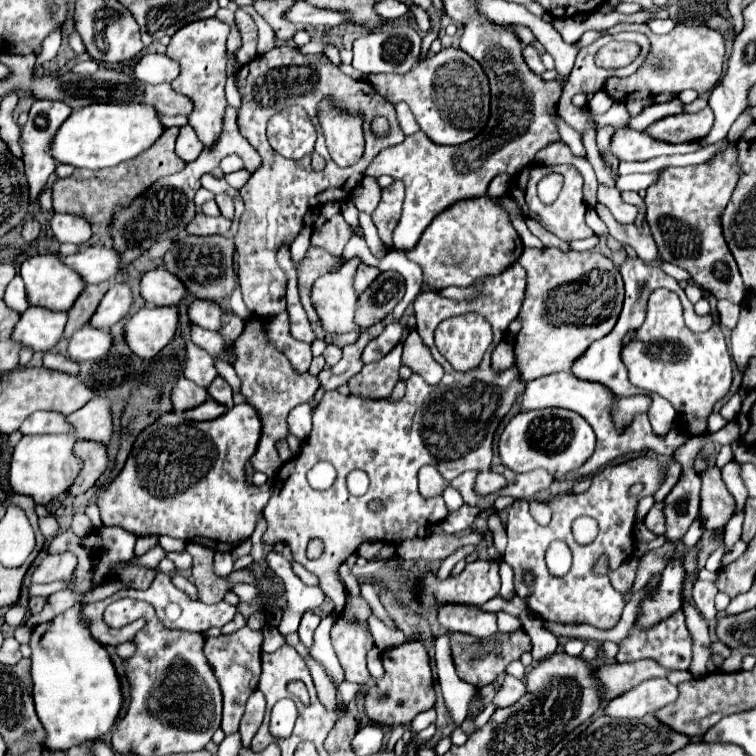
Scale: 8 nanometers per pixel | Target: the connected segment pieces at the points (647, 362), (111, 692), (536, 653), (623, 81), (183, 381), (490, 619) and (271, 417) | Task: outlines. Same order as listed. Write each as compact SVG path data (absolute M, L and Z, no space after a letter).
M656 290L648 298L644 324L622 348L622 360L634 386L656 392L672 402L680 432L698 438L708 436L708 416L714 404L728 394L733 379L734 363L718 324L702 334L690 332L682 322L682 304L678 296L670 290Z
M82 604L72 606L70 610L58 614L54 620L36 626L32 632L32 680L34 680L34 702L40 722L44 724L48 736L46 736L46 748L50 750L68 750L72 746L78 746L84 740L96 740L102 734L106 734L112 724L118 718L118 712L122 708L122 690L116 676L116 670L112 666L112 660L106 652L106 648L96 642L90 632L88 624L80 620L80 608Z
M524 612L520 616L520 620L522 620L522 626L528 632L532 644L534 644L534 648L532 648L532 658L534 660L544 660L546 656L556 652L558 638L542 626L542 618L534 616L532 612Z
M616 24L616 26L608 28L604 34L616 34L622 30L634 30L634 32L646 34L652 50L646 56L644 64L636 70L636 74L628 76L628 78L608 78L604 82L604 92L612 100L624 102L630 96L632 98L646 98L650 94L656 96L660 92L680 94L686 88L692 88L698 94L704 94L704 92L710 92L720 82L722 66L724 66L724 50L726 50L724 38L720 32L710 30L706 26L678 24L670 34L658 36L646 24Z
M180 376L176 386L172 388L172 404L178 414L182 414L188 408L200 406L204 400L208 400L206 388L200 388L198 384L192 384L192 380Z
M444 604L438 608L440 624L450 632L472 634L476 638L492 636L498 632L496 614L484 612L478 606L460 606L460 604Z
M258 316L250 318L244 324L244 332L234 342L234 352L238 356L234 370L242 382L240 384L242 396L246 398L248 404L252 404L260 412L260 422L264 428L264 432L260 434L260 444L258 444L256 456L252 456L250 464L256 472L264 472L268 478L274 478L282 466L282 460L276 452L276 440L286 438L286 434L288 434L286 416L296 404L312 402L312 396L316 394L320 384L318 384L318 378L310 376L310 374L296 374L292 370L288 358L284 354L280 354L272 344L268 344L264 328L266 328L266 320L258 318Z

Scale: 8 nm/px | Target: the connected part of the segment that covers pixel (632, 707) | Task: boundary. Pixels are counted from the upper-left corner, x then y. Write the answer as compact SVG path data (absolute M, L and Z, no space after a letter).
M652 678L610 700L604 708L604 714L620 720L642 718L644 714L652 714L658 708L670 704L676 700L676 696L678 688L674 684L670 684L666 678Z

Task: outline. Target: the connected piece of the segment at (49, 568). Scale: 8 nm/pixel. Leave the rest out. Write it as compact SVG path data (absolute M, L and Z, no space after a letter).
M62 552L62 554L50 554L34 572L32 582L54 582L54 580L68 580L76 568L78 560L76 554L72 552Z

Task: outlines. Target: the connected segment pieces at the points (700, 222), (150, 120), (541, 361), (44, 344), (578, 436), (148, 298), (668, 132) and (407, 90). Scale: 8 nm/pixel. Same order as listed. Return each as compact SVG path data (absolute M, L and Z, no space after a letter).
M730 144L712 162L662 170L658 182L648 188L646 206L648 226L660 258L688 270L690 278L700 288L712 292L718 300L726 298L740 304L748 294L748 288L744 288L736 260L724 242L720 226L720 216L740 174L736 154L736 144Z
M90 104L74 110L52 138L52 156L76 168L110 168L150 148L164 132L160 116L148 104Z
M524 248L520 262L526 270L526 294L518 314L522 328L514 342L514 366L520 372L524 382L536 380L540 376L570 370L570 364L586 352L586 348L594 342L604 338L616 326L616 320L622 310L624 300L624 284L618 268L614 262L598 252L562 252L560 248Z
M30 306L20 316L12 332L12 340L16 340L22 348L30 348L32 352L48 352L62 338L66 320L66 312L52 312L46 308Z
M542 408L516 414L500 434L498 456L512 472L546 468L556 480L582 466L594 452L596 436L592 426L576 412L564 408Z
M166 268L150 270L140 278L140 296L148 306L174 306L184 294L184 284Z
M704 108L694 114L676 114L676 116L664 116L650 124L644 134L652 136L654 140L668 142L668 144L680 144L680 142L694 142L706 136L712 128L714 114L710 108Z
M442 48L438 54L416 64L408 74L374 74L368 82L388 102L406 102L420 126L420 130L442 146L458 146L476 138L490 116L490 86L482 66L460 48Z

